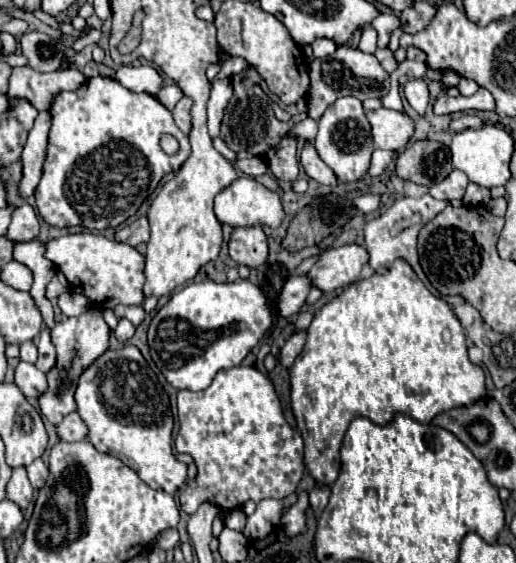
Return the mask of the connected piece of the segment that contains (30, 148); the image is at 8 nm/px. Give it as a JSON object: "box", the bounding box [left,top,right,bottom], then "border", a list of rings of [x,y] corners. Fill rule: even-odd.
{"box":[19,112,51,198],"border":[[[39,112],[33,130],[29,132],[27,144],[23,148],[21,154],[21,164],[23,164],[23,176],[19,180],[19,196],[21,198],[29,198],[39,180],[41,180],[41,172],[43,172],[43,160],[45,160],[45,146],[47,146],[47,128],[51,120],[47,120],[47,112]]]}

